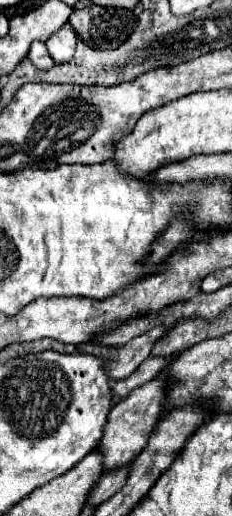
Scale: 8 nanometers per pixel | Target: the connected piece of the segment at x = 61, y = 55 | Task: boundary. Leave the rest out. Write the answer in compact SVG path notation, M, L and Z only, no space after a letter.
M69 23L59 27L49 39L47 39L47 49L55 63L65 63L67 59L73 57L75 53L75 43L77 43L77 33L71 29Z

